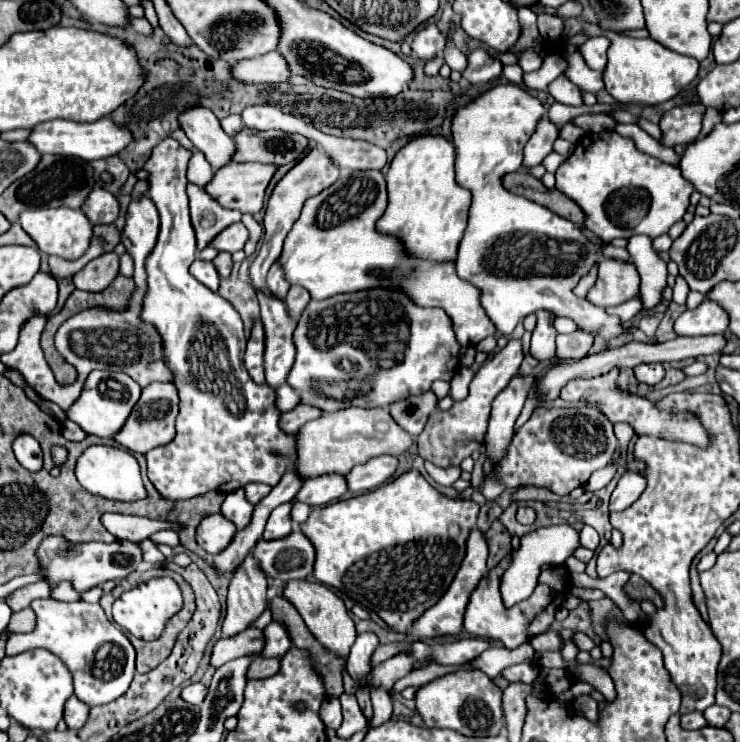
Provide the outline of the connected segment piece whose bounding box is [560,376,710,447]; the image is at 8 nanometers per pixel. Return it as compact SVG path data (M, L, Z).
M604 376L595 379L572 379L570 383L566 383L562 387L560 397L564 401L600 401L602 403L602 413L618 423L618 421L626 421L634 427L634 431L638 435L652 435L652 437L664 437L664 439L678 439L678 441L686 441L686 443L694 443L704 447L710 439L704 431L704 427L700 425L700 421L690 415L690 413L662 413L658 411L654 405L650 405L650 401L638 397L638 395L628 395L628 393L620 393L616 387L617 379L604 379Z

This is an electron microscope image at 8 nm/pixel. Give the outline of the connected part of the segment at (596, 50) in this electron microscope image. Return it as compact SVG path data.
M592 37L580 47L580 51L582 51L582 55L584 55L584 59L586 59L590 69L604 71L608 47L610 47L610 39L608 37Z

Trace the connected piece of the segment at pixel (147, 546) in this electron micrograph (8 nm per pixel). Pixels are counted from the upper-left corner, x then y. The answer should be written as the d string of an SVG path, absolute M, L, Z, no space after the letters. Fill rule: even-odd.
M150 539L142 541L142 545L144 545L142 551L144 551L144 561L146 561L146 563L152 563L152 565L154 565L154 563L162 563L162 561L166 559L166 557L154 547L154 543L152 543Z

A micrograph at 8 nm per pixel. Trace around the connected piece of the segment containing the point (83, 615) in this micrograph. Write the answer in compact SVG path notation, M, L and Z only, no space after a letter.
M36 599L30 605L38 617L36 629L32 633L12 633L6 643L6 655L18 655L36 647L44 647L58 655L74 677L74 695L86 705L106 705L120 695L124 695L130 687L130 681L136 673L134 669L134 647L128 637L108 621L104 609L100 605L92 605L86 601L64 603L56 599Z

